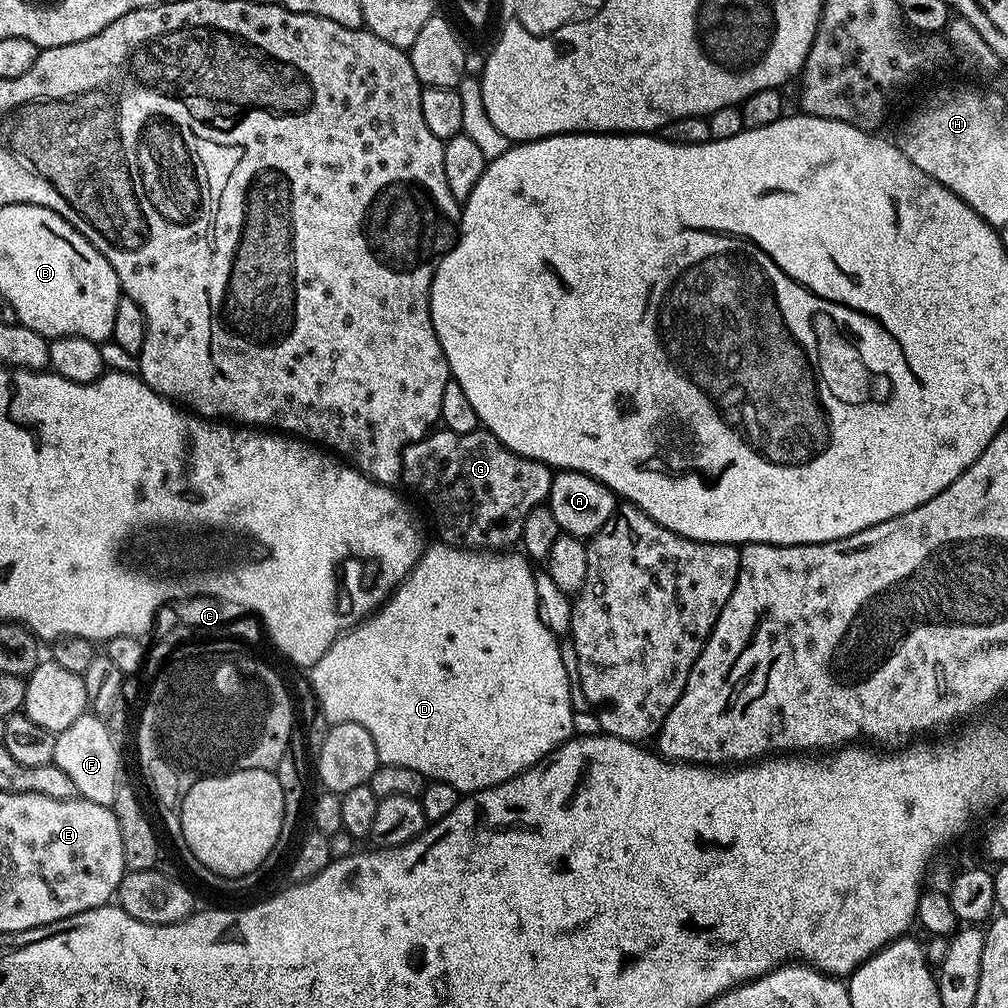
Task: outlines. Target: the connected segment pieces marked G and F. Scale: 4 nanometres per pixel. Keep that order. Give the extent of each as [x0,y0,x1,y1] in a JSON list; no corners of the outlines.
[[402,430,553,550],[52,714,122,806]]

